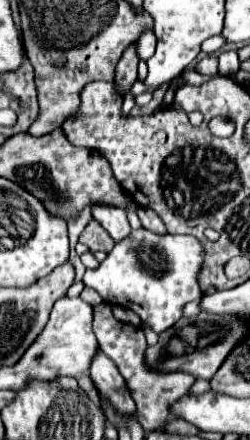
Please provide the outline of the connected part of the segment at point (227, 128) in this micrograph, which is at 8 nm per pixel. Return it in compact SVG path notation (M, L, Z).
M222 116L212 118L208 127L214 136L230 136L234 132L234 122L228 118L222 118Z

